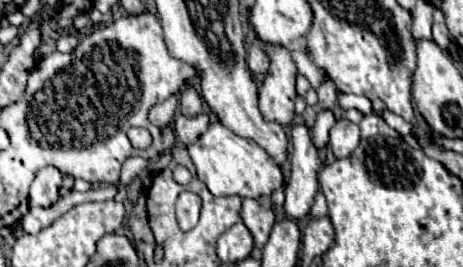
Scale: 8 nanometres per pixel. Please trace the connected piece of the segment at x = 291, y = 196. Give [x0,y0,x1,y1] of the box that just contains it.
[284,123,322,219]

